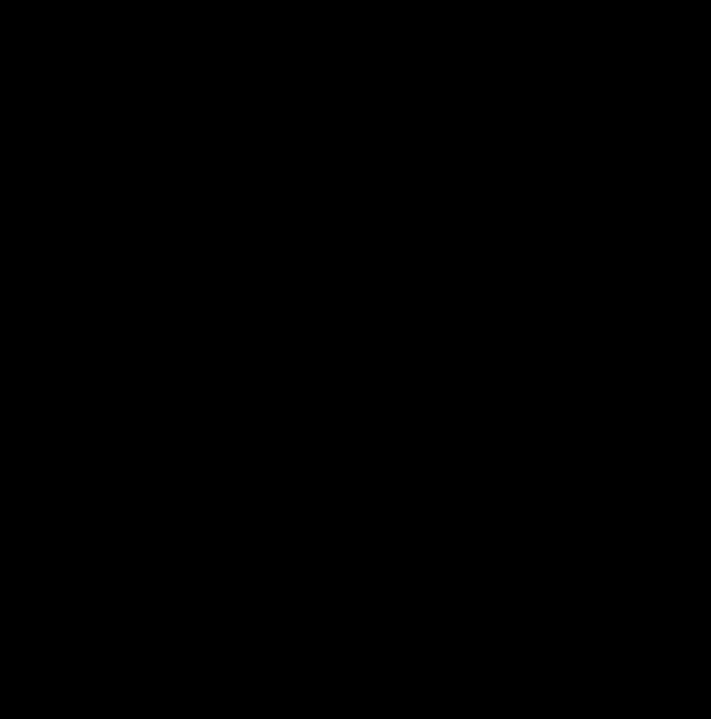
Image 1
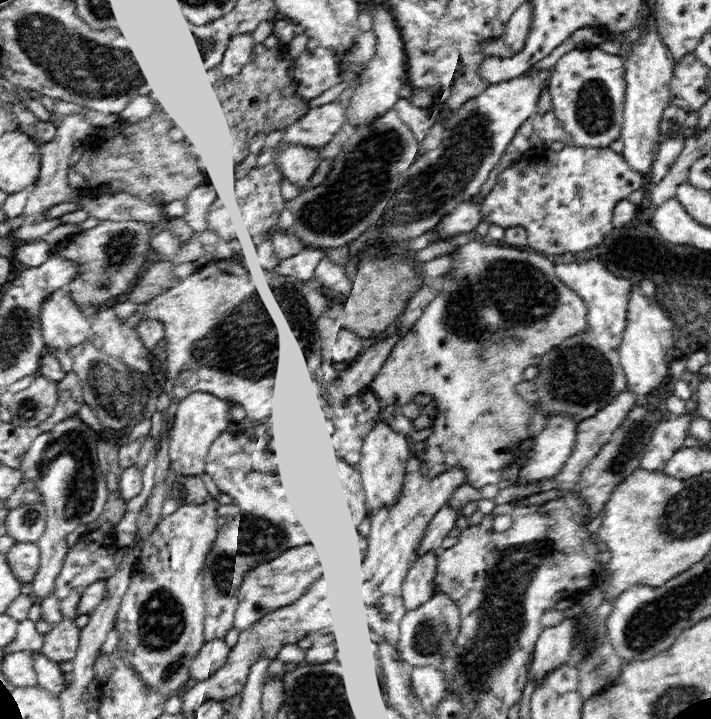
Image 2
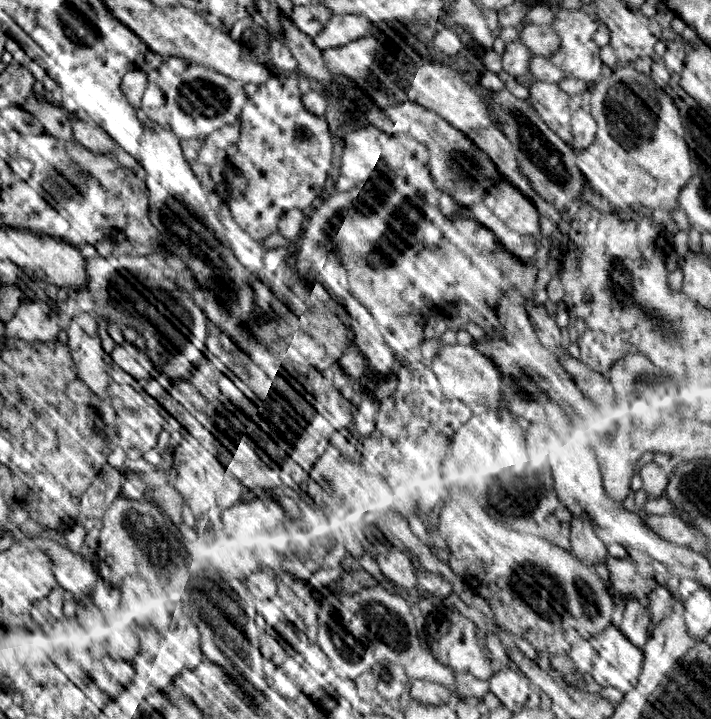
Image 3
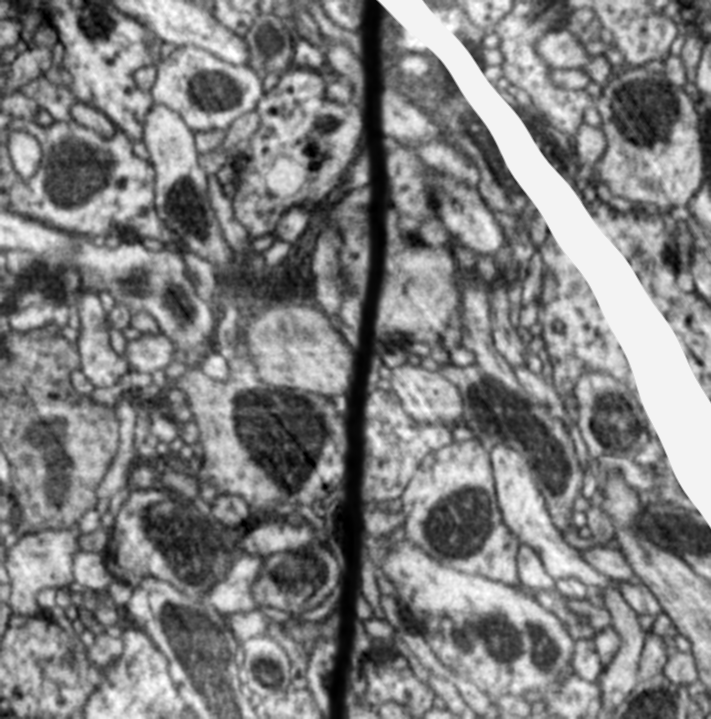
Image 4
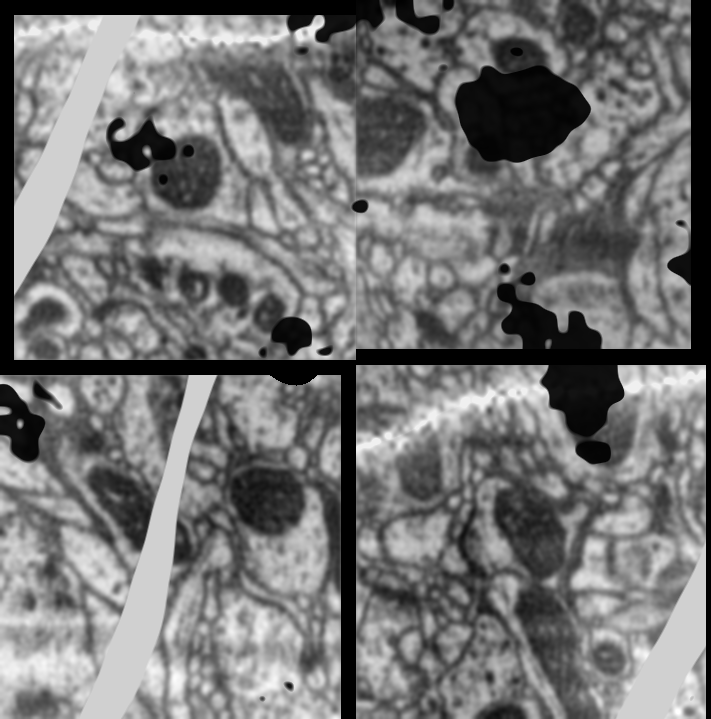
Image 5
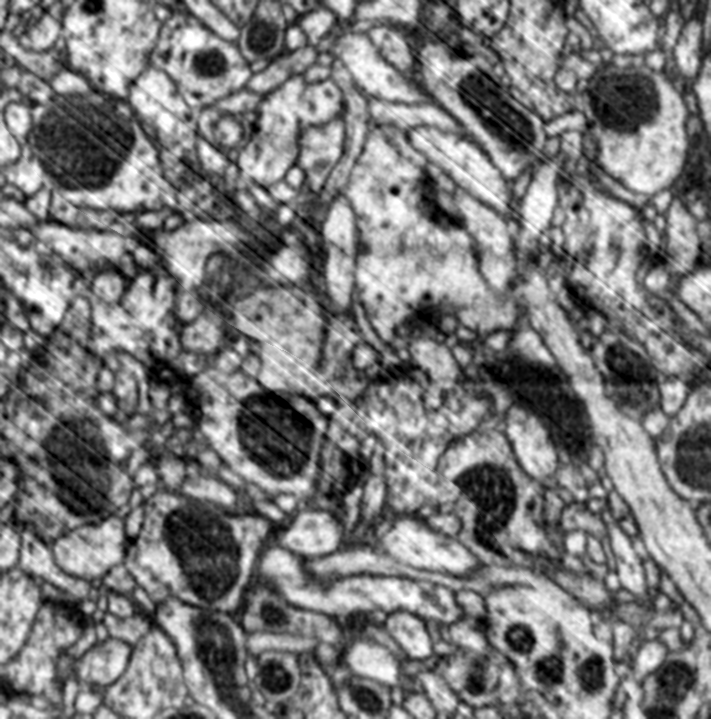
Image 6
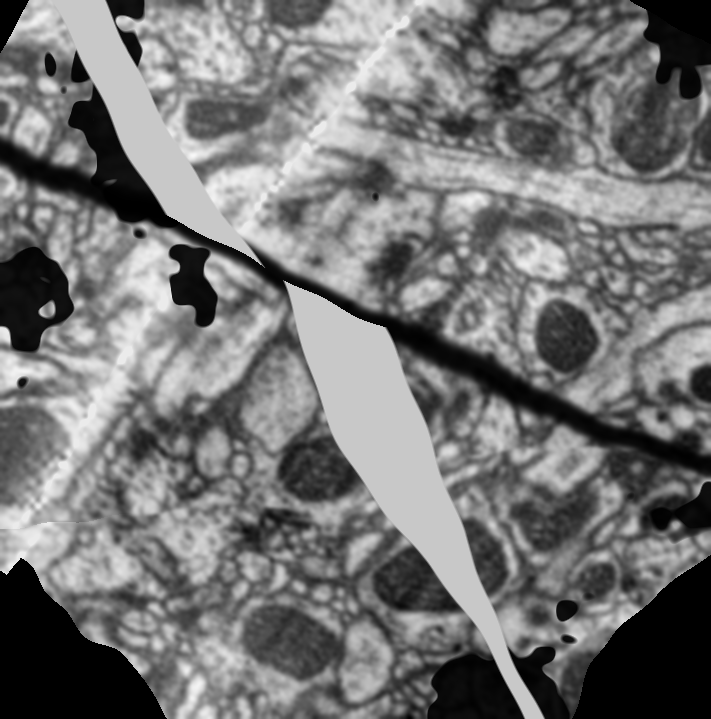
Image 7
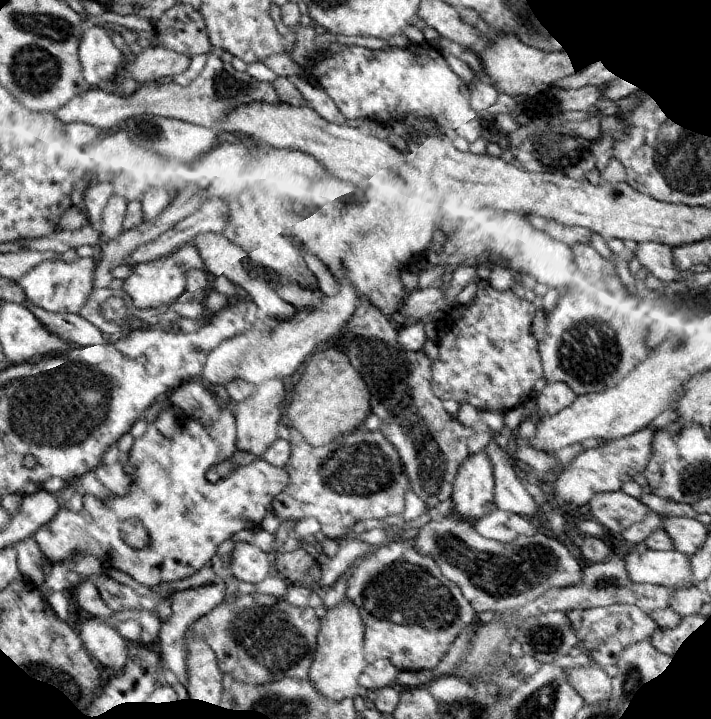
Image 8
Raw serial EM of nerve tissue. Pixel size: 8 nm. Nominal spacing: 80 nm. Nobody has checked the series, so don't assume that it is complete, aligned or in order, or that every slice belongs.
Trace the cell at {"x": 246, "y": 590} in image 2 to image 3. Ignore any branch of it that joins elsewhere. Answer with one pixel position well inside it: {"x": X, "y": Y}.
{"x": 577, "y": 480}

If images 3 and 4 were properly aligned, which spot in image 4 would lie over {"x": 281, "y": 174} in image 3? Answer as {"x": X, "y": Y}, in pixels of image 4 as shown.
{"x": 292, "y": 168}

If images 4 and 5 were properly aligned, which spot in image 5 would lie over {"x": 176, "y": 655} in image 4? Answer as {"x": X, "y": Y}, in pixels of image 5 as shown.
{"x": 527, "y": 638}

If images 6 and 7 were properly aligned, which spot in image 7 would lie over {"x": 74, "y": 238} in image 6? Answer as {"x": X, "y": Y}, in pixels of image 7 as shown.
{"x": 64, "y": 509}

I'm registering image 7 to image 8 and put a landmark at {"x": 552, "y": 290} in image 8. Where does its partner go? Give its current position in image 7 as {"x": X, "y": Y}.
{"x": 524, "y": 277}

